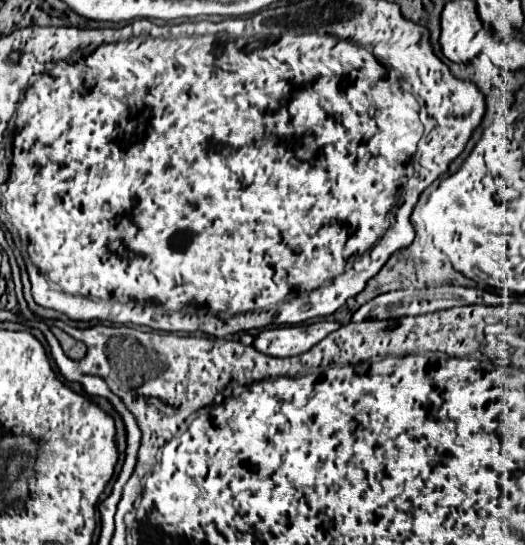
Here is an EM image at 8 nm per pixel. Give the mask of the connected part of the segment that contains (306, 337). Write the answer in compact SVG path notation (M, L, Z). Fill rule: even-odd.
M320 321L312 325L294 325L294 327L272 327L264 329L256 337L254 347L272 357L292 357L306 353L338 327L340 323L336 321Z

